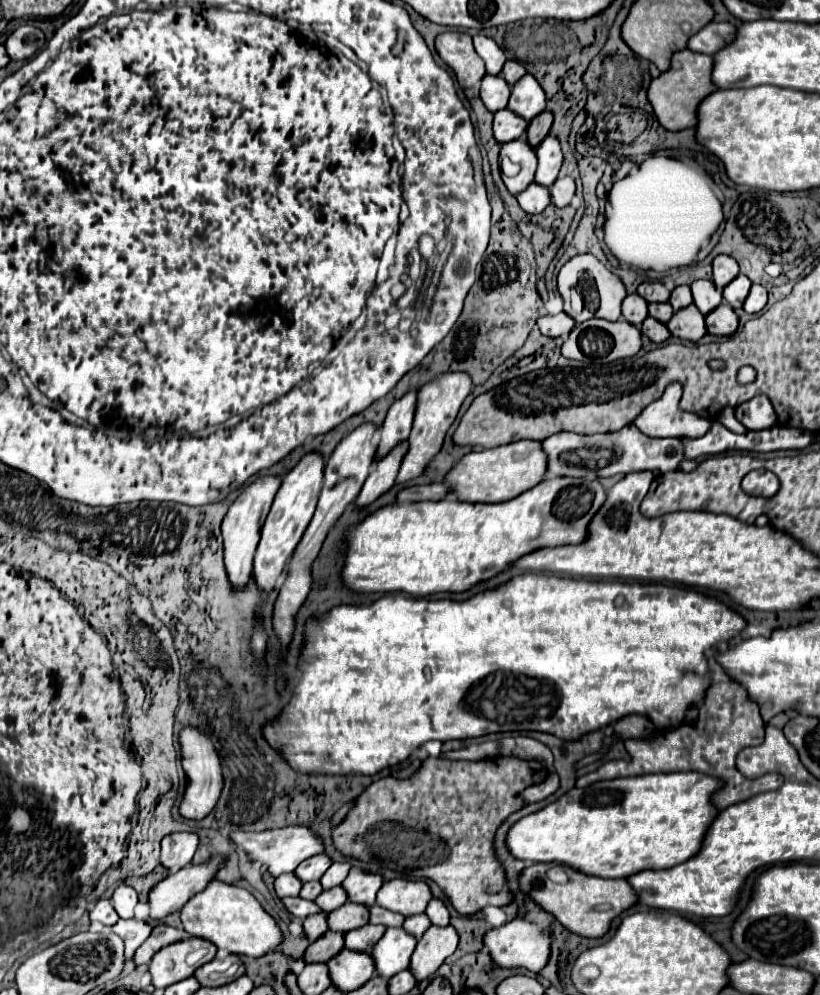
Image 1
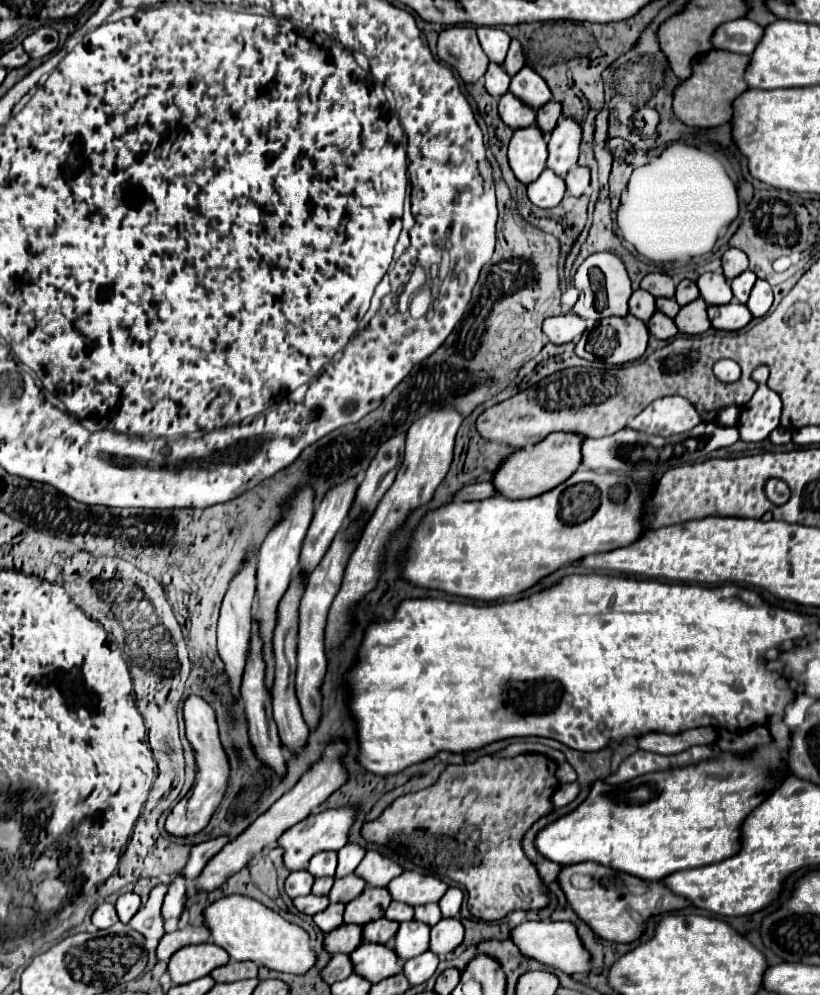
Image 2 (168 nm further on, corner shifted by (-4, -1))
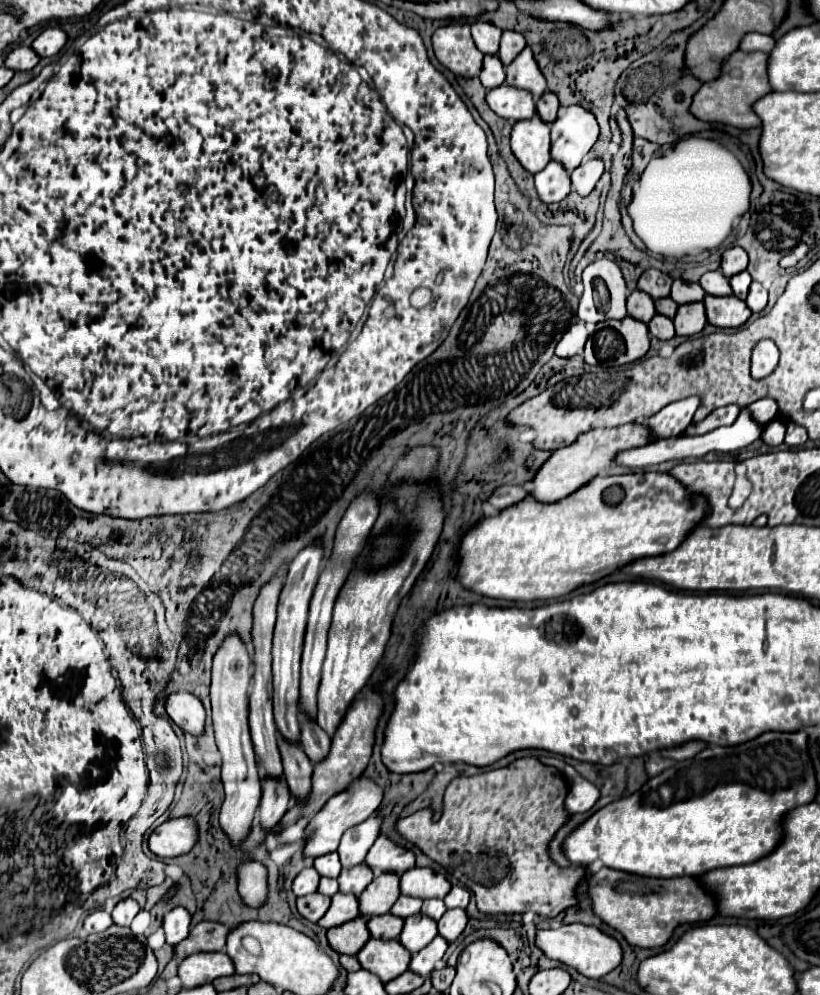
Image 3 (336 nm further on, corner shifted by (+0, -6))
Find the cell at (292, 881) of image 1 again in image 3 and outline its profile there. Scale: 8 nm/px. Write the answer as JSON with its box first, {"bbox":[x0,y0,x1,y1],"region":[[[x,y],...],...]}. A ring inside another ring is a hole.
{"bbox":[293,868,319,898],"region":[[[305,868],[301,870],[295,880],[293,880],[293,894],[299,898],[299,896],[307,896],[307,894],[313,894],[317,890],[317,884],[319,884],[319,874],[315,868]]]}

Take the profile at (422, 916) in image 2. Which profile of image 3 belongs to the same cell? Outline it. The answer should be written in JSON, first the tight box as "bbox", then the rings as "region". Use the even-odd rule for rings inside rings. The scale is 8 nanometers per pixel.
{"bbox":[421,898,445,920],"region":[[[433,898],[433,900],[425,900],[423,902],[423,908],[421,908],[421,914],[425,914],[425,916],[429,916],[429,918],[433,918],[433,920],[439,920],[443,914],[445,914],[445,904],[443,904],[443,900],[437,900],[437,898]]]}

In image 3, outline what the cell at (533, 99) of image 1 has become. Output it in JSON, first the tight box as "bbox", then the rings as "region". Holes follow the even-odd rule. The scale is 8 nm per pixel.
{"bbox":[505,48,547,102],"region":[[[525,48],[521,52],[521,56],[517,56],[509,66],[507,66],[507,80],[505,84],[521,88],[521,90],[529,90],[533,94],[533,100],[537,102],[537,98],[541,98],[541,94],[547,92],[547,84],[545,78],[541,74],[541,70],[537,68],[537,62],[533,60],[533,54],[529,48]]]}

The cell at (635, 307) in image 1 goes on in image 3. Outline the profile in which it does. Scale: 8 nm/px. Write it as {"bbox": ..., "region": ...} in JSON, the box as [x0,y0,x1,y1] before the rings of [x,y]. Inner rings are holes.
{"bbox":[627,290,655,322],"region":[[[641,290],[631,292],[631,296],[627,298],[627,314],[641,320],[641,322],[649,322],[655,316],[655,306],[653,306],[653,298]]]}

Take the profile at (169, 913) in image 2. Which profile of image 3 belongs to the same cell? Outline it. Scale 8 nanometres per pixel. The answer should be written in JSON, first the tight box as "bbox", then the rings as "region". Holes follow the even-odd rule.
{"bbox":[163,906,191,946],"region":[[[175,906],[171,912],[165,914],[165,918],[163,918],[163,930],[165,930],[167,942],[171,946],[175,946],[183,938],[187,938],[187,934],[189,934],[189,922],[191,922],[191,914],[183,906]]]}

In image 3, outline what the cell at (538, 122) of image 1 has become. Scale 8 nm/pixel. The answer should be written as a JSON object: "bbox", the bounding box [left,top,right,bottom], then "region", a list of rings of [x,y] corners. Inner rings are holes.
{"bbox":[537,92,559,122],"region":[[[545,92],[539,102],[537,102],[537,114],[541,116],[543,122],[553,122],[557,118],[557,110],[559,110],[559,100],[555,94],[551,92]]]}

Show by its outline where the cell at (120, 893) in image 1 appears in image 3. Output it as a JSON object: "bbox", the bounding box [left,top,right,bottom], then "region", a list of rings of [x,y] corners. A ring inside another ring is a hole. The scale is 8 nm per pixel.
{"bbox":[113,898,139,926],"region":[[[125,898],[121,902],[117,902],[117,906],[113,908],[113,922],[117,926],[129,926],[133,922],[133,918],[139,912],[139,904],[133,898]]]}

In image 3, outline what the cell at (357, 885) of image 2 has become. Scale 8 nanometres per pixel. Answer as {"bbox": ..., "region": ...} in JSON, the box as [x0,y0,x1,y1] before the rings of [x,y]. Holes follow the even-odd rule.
{"bbox":[337,864,373,896],"region":[[[359,864],[353,870],[341,870],[337,878],[339,892],[359,896],[371,884],[371,880],[373,880],[373,872],[365,864]]]}

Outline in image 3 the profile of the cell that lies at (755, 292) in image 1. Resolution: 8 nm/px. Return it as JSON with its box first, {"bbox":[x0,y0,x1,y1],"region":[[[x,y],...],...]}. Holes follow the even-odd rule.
{"bbox":[745,282,767,312],"region":[[[753,282],[745,302],[751,312],[763,312],[763,308],[767,306],[767,290],[759,282]]]}

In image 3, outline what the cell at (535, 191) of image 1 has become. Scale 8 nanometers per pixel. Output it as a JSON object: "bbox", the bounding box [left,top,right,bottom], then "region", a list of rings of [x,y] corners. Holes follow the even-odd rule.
{"bbox":[535,162,571,202],"region":[[[549,162],[541,172],[535,174],[535,190],[541,202],[561,202],[571,192],[569,174],[557,162]]]}

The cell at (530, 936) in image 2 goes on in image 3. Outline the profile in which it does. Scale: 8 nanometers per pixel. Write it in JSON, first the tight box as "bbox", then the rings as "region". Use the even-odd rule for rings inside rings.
{"bbox":[537,924,621,978],"region":[[[563,924],[557,930],[537,930],[537,948],[549,958],[557,960],[565,966],[575,968],[579,974],[587,978],[601,978],[613,968],[619,966],[621,962],[621,946],[615,938],[609,938],[595,926],[585,926],[585,924]]]}

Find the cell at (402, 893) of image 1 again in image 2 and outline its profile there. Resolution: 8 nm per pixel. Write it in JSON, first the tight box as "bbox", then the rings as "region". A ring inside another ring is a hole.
{"bbox":[387,871,449,905],"region":[[[403,871],[399,877],[395,877],[387,889],[391,891],[391,897],[395,901],[407,903],[407,905],[425,905],[425,903],[437,903],[449,885],[433,875],[421,875],[417,871]]]}

